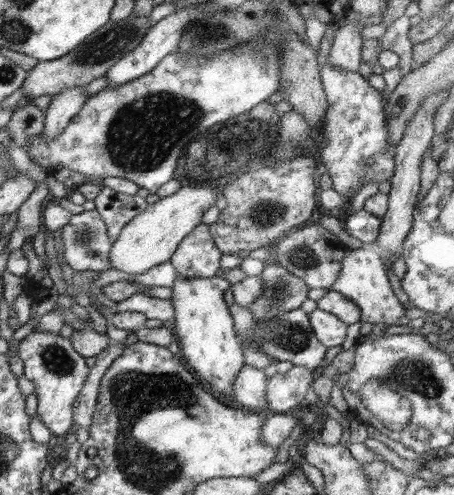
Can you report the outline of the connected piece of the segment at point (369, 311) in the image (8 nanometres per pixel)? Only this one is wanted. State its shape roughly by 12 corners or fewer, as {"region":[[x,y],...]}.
{"region":[[362,248],[341,261],[333,290],[360,322],[397,325],[405,307],[381,255]]}

